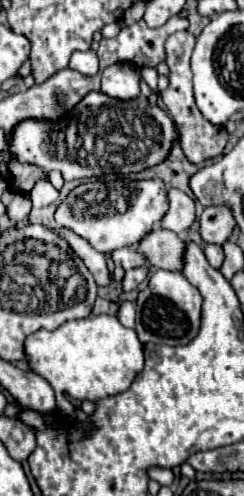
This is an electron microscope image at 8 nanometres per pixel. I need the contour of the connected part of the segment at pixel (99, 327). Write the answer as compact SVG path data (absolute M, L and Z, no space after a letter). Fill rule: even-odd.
M91 315L87 319L67 321L55 331L39 329L25 339L23 351L25 351L27 365L31 371L41 375L57 393L69 395L79 401L85 401L85 399L99 401L103 397L123 393L129 389L131 381L135 379L135 373L143 369L143 345L137 339L137 333L133 329L123 327L113 315Z

